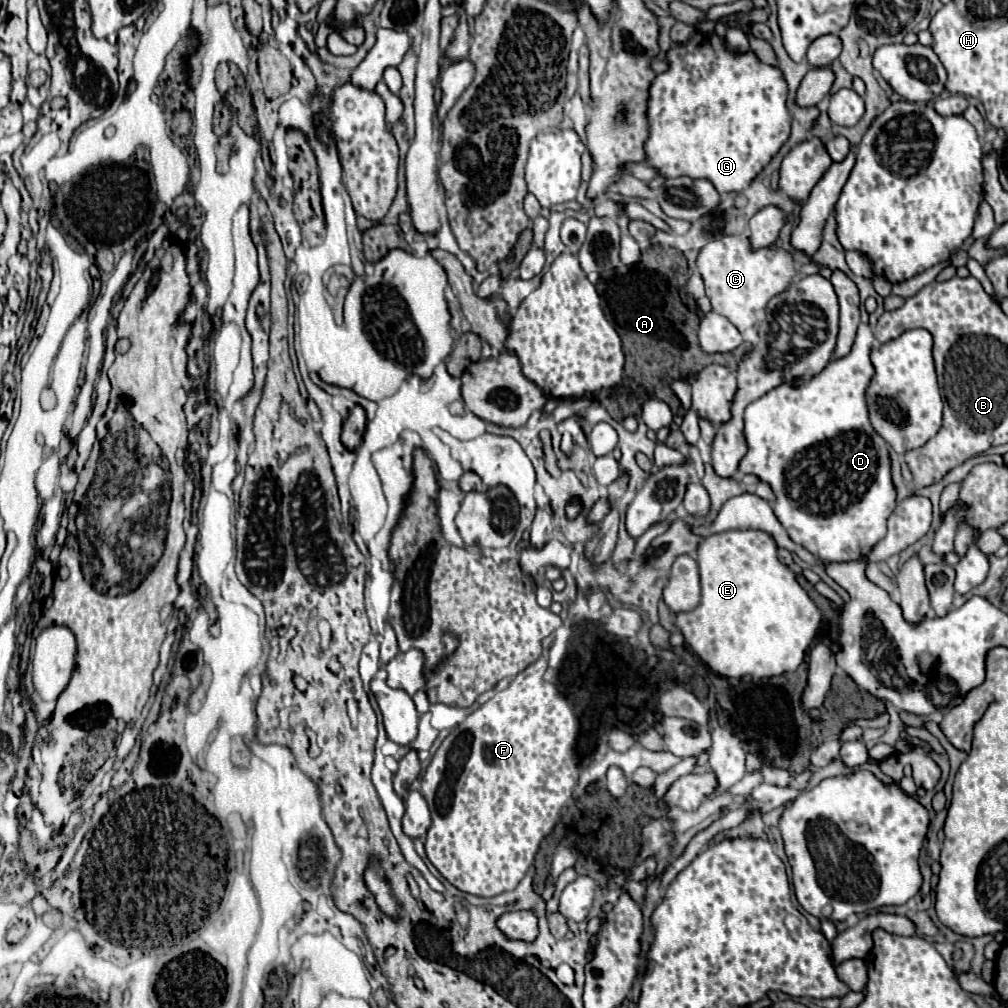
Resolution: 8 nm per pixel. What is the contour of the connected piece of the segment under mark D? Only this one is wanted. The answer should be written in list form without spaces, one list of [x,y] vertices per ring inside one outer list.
[[[859,324],[857,338],[847,356],[833,358],[825,370],[805,384],[795,386],[793,382],[783,382],[747,404],[743,414],[747,454],[739,466],[741,474],[753,474],[773,488],[777,496],[773,512],[789,538],[823,562],[847,562],[867,556],[887,532],[887,518],[895,510],[897,490],[891,478],[889,450],[867,418],[865,390],[875,376],[875,368],[869,360],[871,346],[873,332],[869,324]]]

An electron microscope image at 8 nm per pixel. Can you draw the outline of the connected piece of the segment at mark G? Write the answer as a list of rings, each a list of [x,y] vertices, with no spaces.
[[[695,32],[691,36],[689,42],[681,44],[681,46],[673,46],[669,52],[667,52],[667,60],[669,60],[669,70],[665,74],[659,74],[651,88],[649,88],[649,128],[651,128],[651,136],[645,144],[645,150],[647,150],[647,158],[649,158],[649,164],[659,168],[659,172],[665,176],[665,178],[677,178],[677,176],[689,176],[689,178],[707,178],[721,194],[727,192],[727,190],[745,190],[753,180],[755,180],[755,174],[759,174],[759,170],[763,170],[763,166],[767,166],[767,162],[771,162],[771,158],[775,158],[775,154],[781,150],[781,146],[789,140],[789,134],[791,134],[791,114],[787,110],[787,82],[783,78],[783,72],[777,68],[777,66],[769,66],[769,64],[763,64],[755,58],[753,52],[747,52],[747,54],[733,54],[729,48],[725,48],[725,38],[719,38],[717,34],[701,34],[701,32]]]

